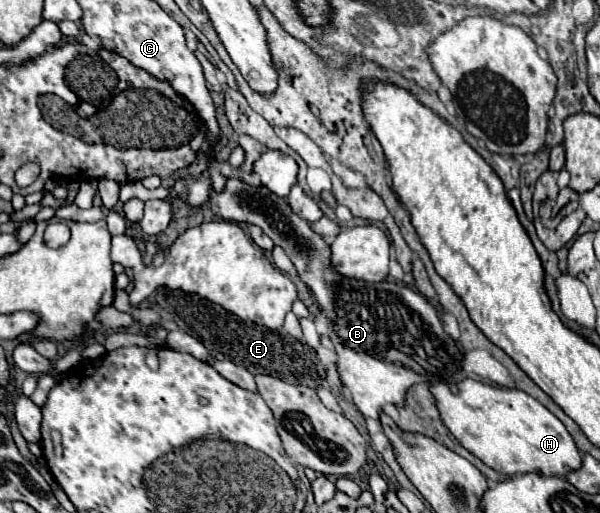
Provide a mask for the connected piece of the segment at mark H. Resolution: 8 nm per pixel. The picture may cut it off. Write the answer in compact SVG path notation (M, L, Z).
M462 379L456 383L456 391L448 383L430 385L430 393L436 399L440 421L454 435L454 439L484 465L506 473L544 473L544 477L566 475L566 469L574 471L582 463L570 433L540 401L528 393L512 387L498 387L474 379Z

